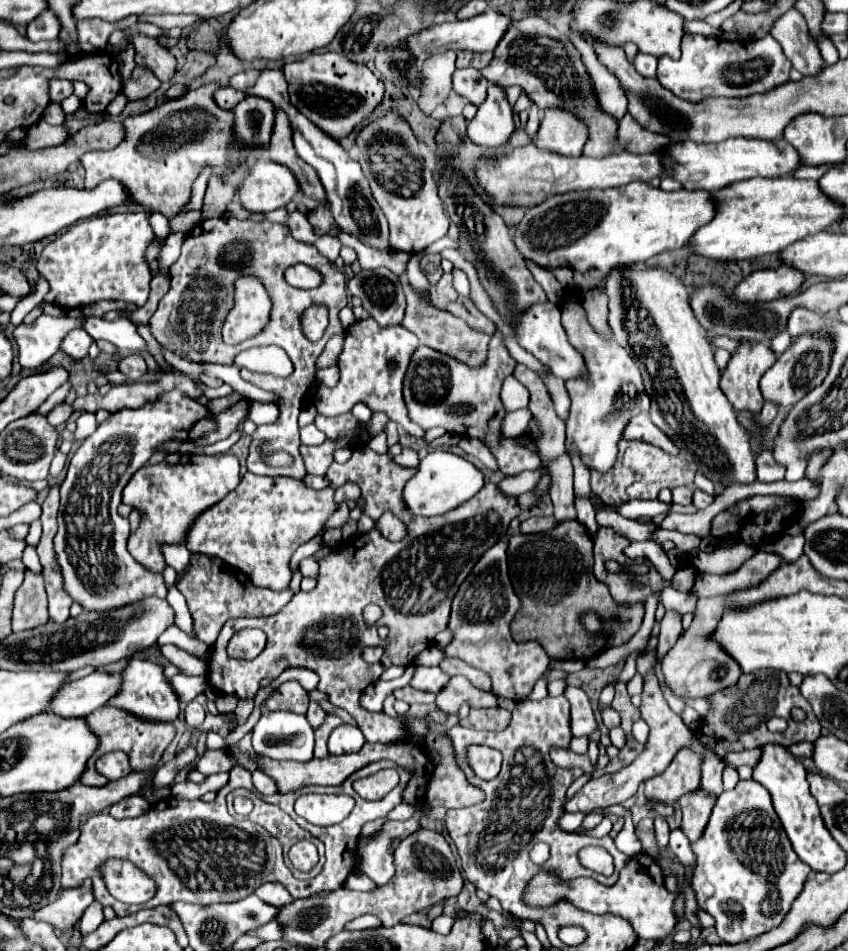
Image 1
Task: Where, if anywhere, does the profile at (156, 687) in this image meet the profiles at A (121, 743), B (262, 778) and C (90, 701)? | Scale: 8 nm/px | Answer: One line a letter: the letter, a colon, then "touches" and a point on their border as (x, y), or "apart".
A: touches (139, 714)
B: apart
C: touches (120, 688)

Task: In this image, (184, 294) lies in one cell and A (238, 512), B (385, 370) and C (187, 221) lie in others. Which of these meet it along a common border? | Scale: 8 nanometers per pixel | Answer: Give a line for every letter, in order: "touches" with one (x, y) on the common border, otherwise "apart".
A: touches (275, 476)
B: touches (313, 393)
C: touches (194, 225)

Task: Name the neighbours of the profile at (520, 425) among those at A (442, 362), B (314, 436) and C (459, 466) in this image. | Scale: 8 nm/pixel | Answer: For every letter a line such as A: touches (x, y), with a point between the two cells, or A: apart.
A: touches (501, 430)
B: apart
C: apart

